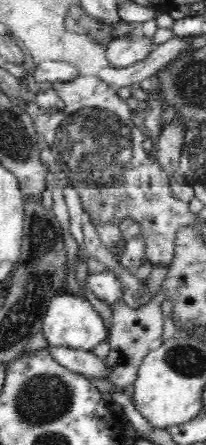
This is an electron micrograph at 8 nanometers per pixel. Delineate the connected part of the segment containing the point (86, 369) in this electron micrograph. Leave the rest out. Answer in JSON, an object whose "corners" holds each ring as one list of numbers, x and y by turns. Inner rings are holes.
{"corners":[[49,346,49,349,59,363,72,369,72,372,92,378,105,378,107,375,104,359,94,355,92,350,82,351,75,348,56,346]]}

